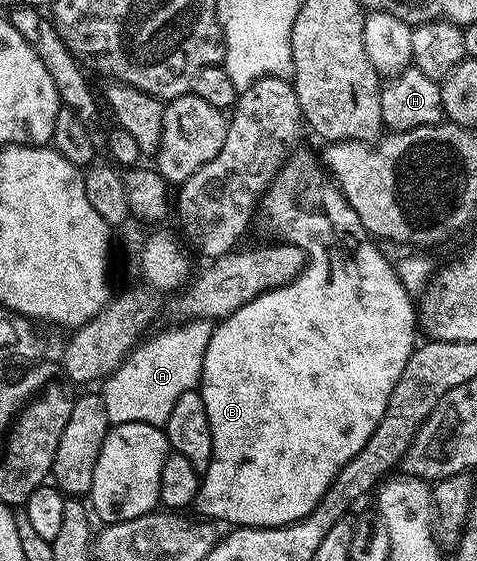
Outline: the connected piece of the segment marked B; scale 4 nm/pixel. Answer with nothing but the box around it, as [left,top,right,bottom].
[197,246,417,527]

